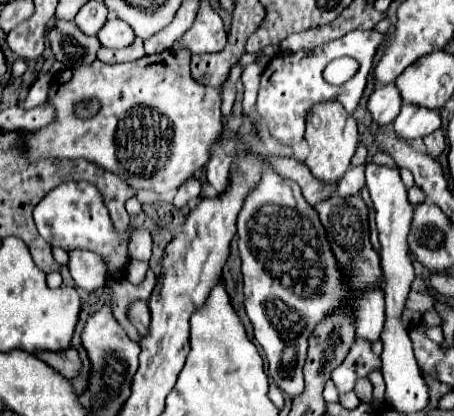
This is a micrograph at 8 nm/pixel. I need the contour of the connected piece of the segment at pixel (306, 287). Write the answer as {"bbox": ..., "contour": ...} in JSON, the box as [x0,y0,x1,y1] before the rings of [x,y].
{"bbox":[238,169,386,397],"contour":[[[266,169],[264,175],[260,177],[260,183],[248,193],[248,197],[246,197],[244,203],[242,203],[242,209],[240,209],[240,213],[238,213],[238,237],[240,237],[240,257],[242,257],[242,273],[244,273],[244,307],[246,307],[246,313],[248,313],[250,321],[252,321],[254,337],[256,337],[256,341],[260,343],[260,347],[264,349],[264,355],[266,355],[266,359],[268,359],[270,377],[274,379],[274,383],[276,383],[286,395],[296,397],[296,395],[300,395],[300,393],[304,391],[304,373],[302,373],[302,367],[304,367],[304,361],[306,361],[308,335],[310,335],[310,333],[314,331],[314,327],[324,319],[326,313],[330,313],[332,309],[340,307],[342,303],[350,303],[350,305],[354,307],[354,315],[356,315],[356,337],[364,337],[364,339],[368,339],[368,341],[378,341],[378,339],[380,339],[380,331],[384,329],[384,315],[386,315],[386,311],[384,311],[384,291],[382,291],[382,289],[372,289],[372,291],[360,293],[360,295],[356,295],[356,299],[350,299],[350,301],[348,301],[348,297],[350,297],[352,293],[344,287],[344,279],[342,279],[342,275],[340,275],[340,271],[338,271],[338,267],[336,267],[336,259],[334,259],[332,249],[330,249],[328,239],[326,239],[326,231],[324,231],[324,227],[322,227],[322,223],[320,223],[318,213],[314,211],[314,207],[310,207],[310,205],[306,203],[306,199],[302,197],[300,187],[298,187],[296,181],[284,179],[284,177],[280,177],[278,173]]]}

